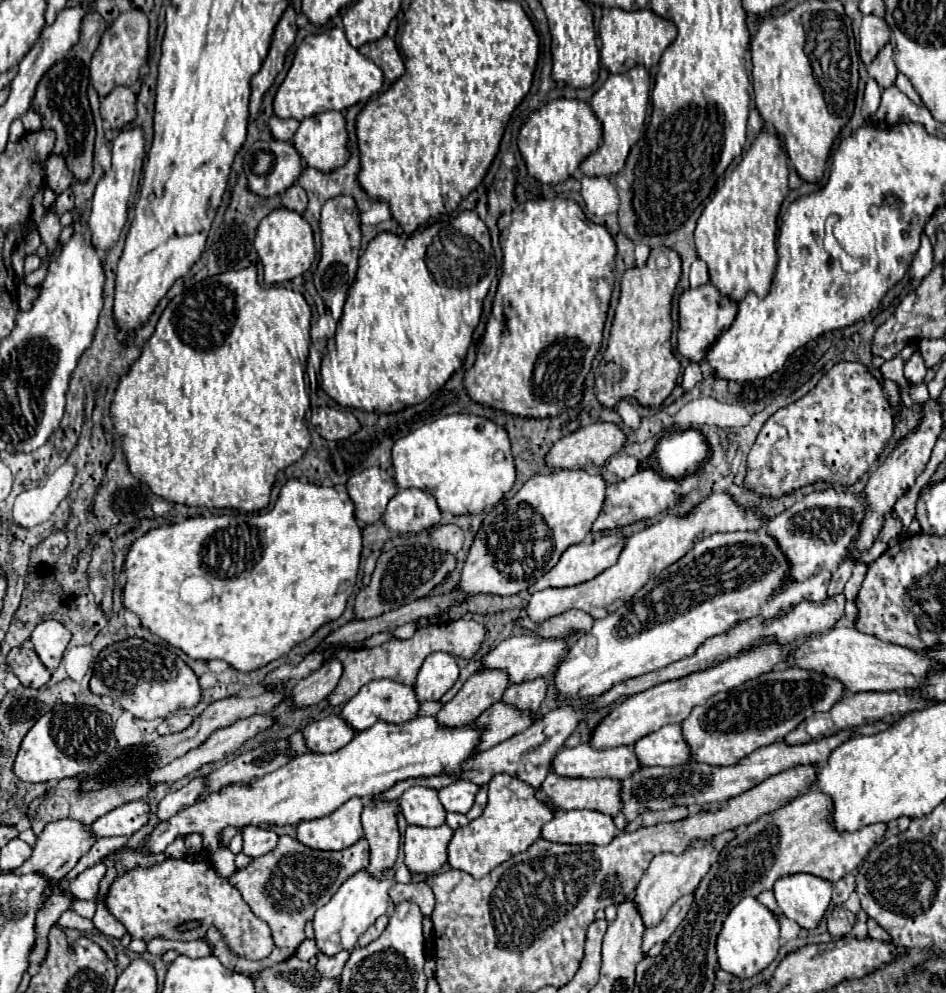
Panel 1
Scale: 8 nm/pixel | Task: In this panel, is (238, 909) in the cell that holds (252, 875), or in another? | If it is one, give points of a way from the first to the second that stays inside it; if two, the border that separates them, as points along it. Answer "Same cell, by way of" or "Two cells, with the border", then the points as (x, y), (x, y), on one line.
Two cells, with the border (271, 953), (275, 944), (270, 927), (252, 912), (250, 906), (244, 902), (240, 891), (230, 886), (228, 879)

